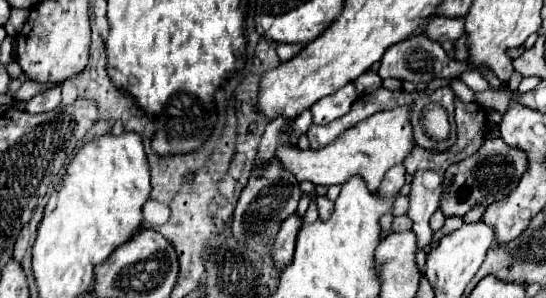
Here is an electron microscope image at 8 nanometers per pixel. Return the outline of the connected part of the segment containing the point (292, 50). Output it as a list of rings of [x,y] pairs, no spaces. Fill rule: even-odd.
[[[277,44],[277,56],[279,60],[287,62],[291,56],[295,56],[303,46],[301,44]]]

